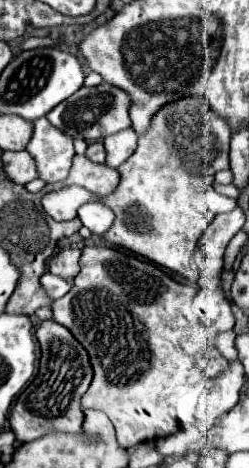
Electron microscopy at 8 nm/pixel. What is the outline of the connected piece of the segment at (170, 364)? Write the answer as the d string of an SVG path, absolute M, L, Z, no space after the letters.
M88 245L82 249L80 273L74 287L52 305L54 319L68 327L90 353L94 379L84 395L84 409L104 411L116 427L118 445L124 449L142 441L156 441L179 431L184 424L195 427L202 417L196 400L186 400L186 389L200 379L216 377L230 367L230 361L214 345L214 337L196 319L190 305L196 289L182 285L166 275L158 265L136 257L134 253L106 245Z

